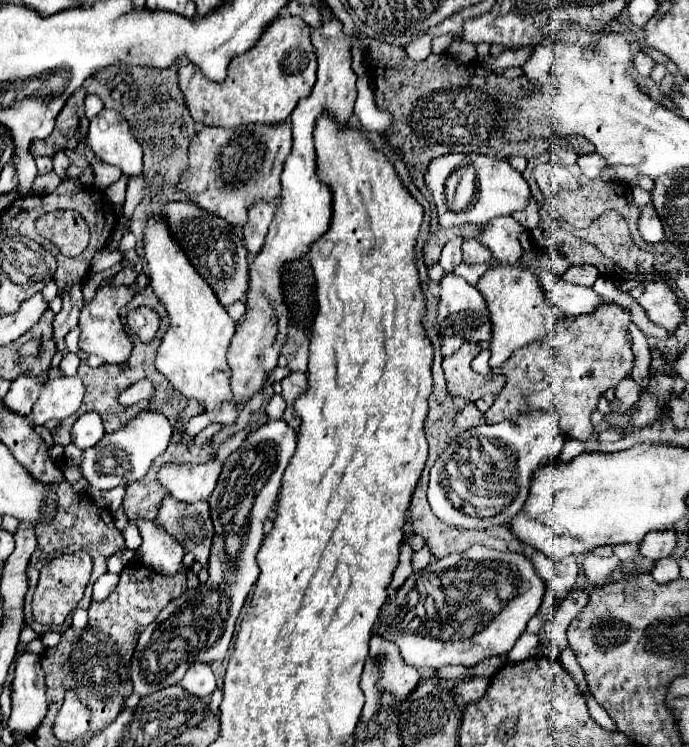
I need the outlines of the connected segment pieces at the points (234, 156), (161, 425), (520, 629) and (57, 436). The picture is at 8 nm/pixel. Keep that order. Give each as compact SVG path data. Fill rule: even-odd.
M250 123L236 129L198 127L190 143L190 167L182 177L180 189L188 193L204 211L222 217L234 227L246 223L250 203L274 199L280 193L280 175L284 161L292 153L292 125Z
M142 411L130 425L114 433L106 433L92 449L86 449L80 469L88 479L88 483L96 489L106 491L122 483L128 485L136 479L142 479L148 473L154 459L166 451L170 435L172 435L172 427L164 415L154 411Z
M474 545L462 553L452 553L448 557L430 561L430 565L422 571L414 571L388 603L376 631L394 641L400 647L404 661L418 669L440 669L446 665L474 667L482 659L506 655L512 649L516 639L524 633L528 619L538 613L544 601L544 591L544 579L540 579L532 561L524 553L504 553ZM428 599L432 605L426 605Z
M72 415L70 419L66 419L66 421L62 421L60 429L54 431L54 441L56 441L56 443L60 443L60 445L68 445L68 443L70 443L70 439L68 439L68 427L70 427L74 421L76 421L74 415Z

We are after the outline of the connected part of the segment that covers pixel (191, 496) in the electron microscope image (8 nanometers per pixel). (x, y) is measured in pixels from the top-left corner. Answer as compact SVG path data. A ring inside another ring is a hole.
M218 459L202 463L202 465L162 465L158 471L160 483L170 491L170 495L184 503L208 501L218 477L222 471L222 463Z

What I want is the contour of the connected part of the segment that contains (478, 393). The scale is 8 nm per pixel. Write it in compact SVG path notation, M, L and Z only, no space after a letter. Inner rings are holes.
M464 343L454 355L444 357L442 369L446 373L448 393L454 397L464 397L468 401L478 401L486 393L498 393L504 387L504 375L478 375L472 371L470 361L480 353L480 345Z

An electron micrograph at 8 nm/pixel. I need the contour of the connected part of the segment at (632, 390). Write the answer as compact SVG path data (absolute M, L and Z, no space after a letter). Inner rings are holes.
M624 379L618 387L616 387L616 397L622 401L622 407L626 409L628 405L638 401L638 385L632 379Z

